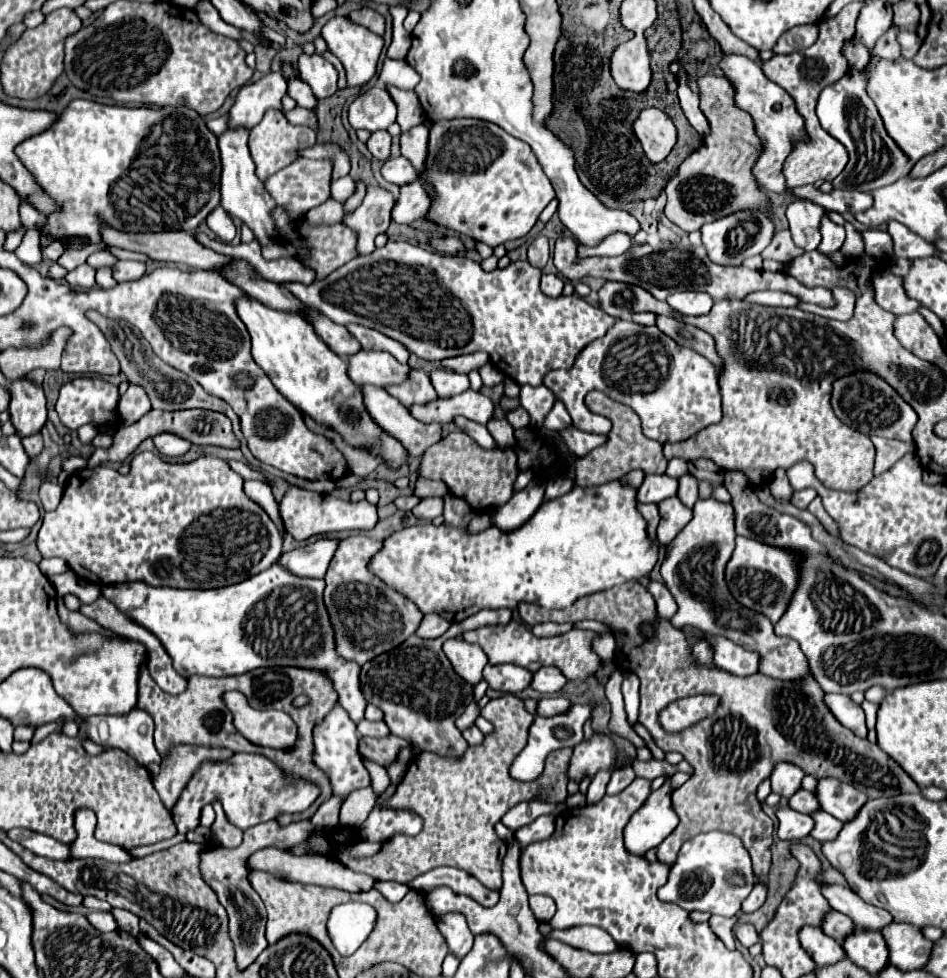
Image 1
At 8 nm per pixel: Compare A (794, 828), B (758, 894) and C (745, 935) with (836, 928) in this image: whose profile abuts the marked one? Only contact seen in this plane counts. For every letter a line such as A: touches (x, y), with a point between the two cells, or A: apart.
A: apart
B: apart
C: apart

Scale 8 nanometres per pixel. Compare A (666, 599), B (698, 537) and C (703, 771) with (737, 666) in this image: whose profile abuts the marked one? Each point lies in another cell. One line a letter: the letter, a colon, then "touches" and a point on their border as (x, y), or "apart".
A: apart
B: touches (740, 646)
C: touches (736, 674)

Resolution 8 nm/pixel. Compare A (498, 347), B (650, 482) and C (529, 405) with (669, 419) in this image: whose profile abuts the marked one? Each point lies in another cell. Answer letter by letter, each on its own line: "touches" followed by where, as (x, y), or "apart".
A: touches (577, 354)
B: apart
C: touches (550, 390)

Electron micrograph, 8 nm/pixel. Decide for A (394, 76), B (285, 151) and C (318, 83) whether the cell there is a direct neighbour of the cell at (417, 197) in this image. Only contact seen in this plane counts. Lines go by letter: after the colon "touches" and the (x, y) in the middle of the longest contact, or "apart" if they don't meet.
A: apart
B: apart
C: apart

